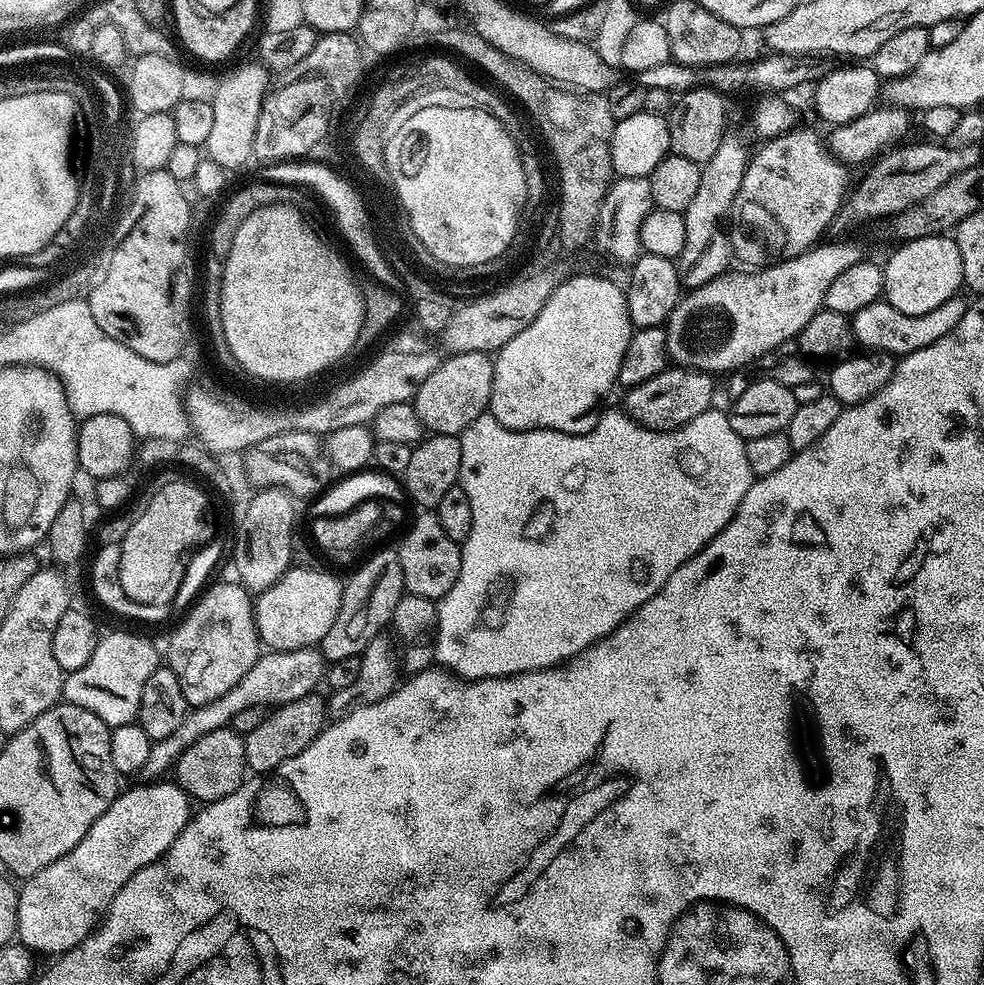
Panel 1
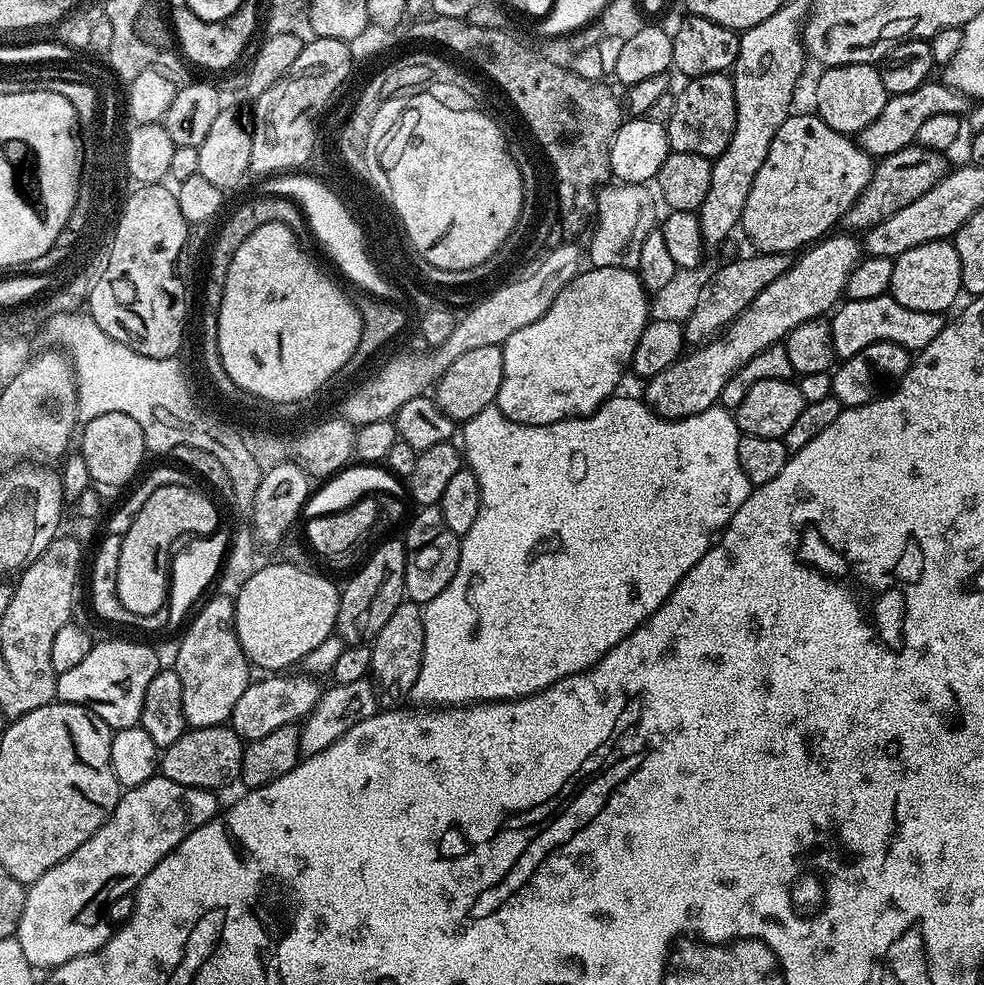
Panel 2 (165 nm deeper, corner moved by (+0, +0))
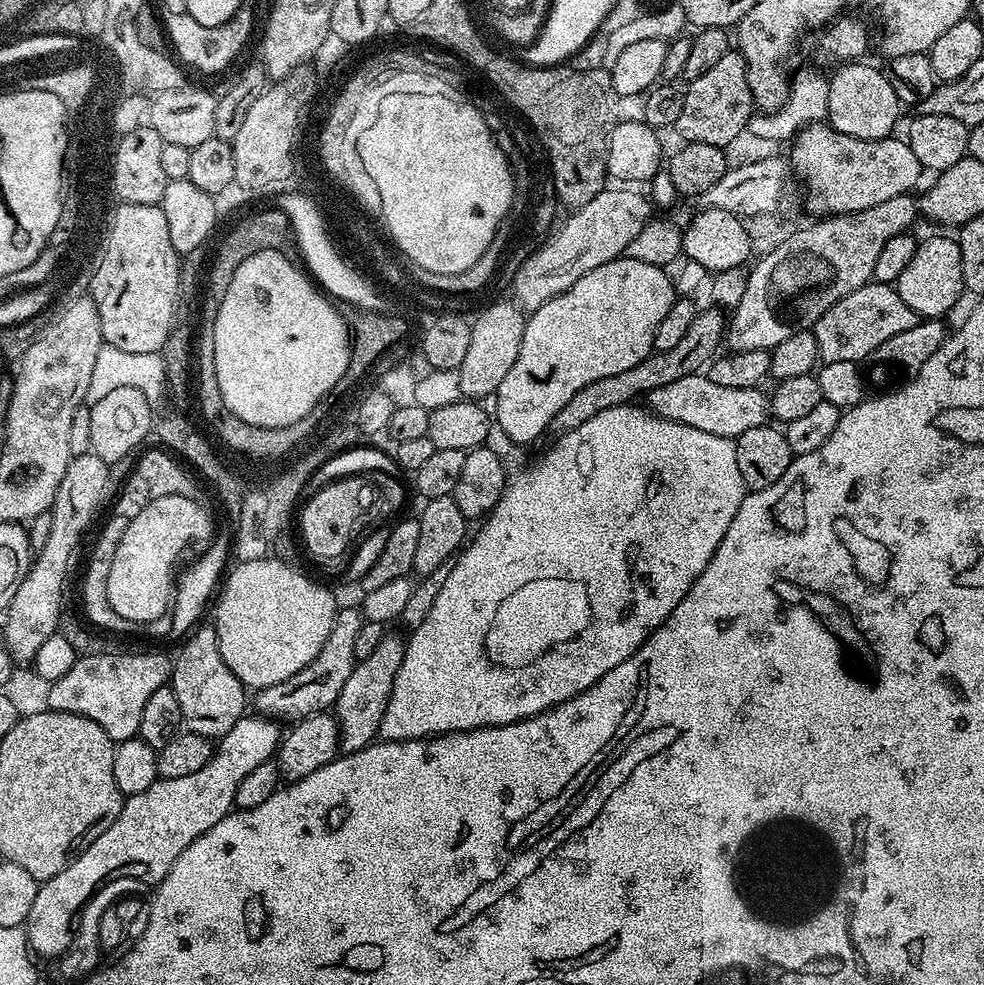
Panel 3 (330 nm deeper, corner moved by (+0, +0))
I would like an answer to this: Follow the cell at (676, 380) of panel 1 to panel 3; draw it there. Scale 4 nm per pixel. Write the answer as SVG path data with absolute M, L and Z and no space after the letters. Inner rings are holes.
M911 195L899 196L878 202L870 210L817 219L812 222L816 224L797 227L786 242L763 253L761 260L751 265L742 300L731 309L726 329L727 347L733 352L767 352L798 329L811 329L834 302L869 283L882 246L894 234L909 231L911 224L918 220L918 204L912 199Z

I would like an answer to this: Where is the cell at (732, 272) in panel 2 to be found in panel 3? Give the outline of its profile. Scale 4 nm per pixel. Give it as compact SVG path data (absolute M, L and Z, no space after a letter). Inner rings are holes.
M709 307L706 310L697 311L694 321L690 322L685 337L678 342L678 346L674 349L668 352L653 351L642 362L638 362L629 370L622 370L619 374L600 378L590 383L589 386L584 386L582 390L578 390L578 393L574 394L573 398L570 398L570 401L566 402L565 406L558 410L558 414L551 419L549 433L556 438L564 436L603 410L631 403L637 399L636 396L646 396L650 390L666 386L667 383L673 383L679 378L693 376L705 369L719 353L720 349L718 348L720 344L723 345L727 329L725 313L719 307Z

